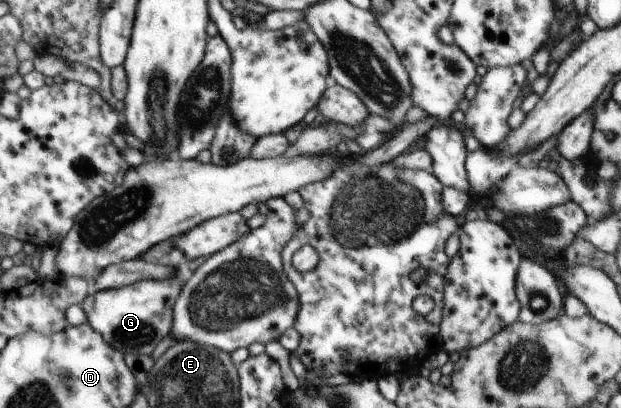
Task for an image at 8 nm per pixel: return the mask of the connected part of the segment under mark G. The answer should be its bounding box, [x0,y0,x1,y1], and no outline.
[81,273,181,355]

